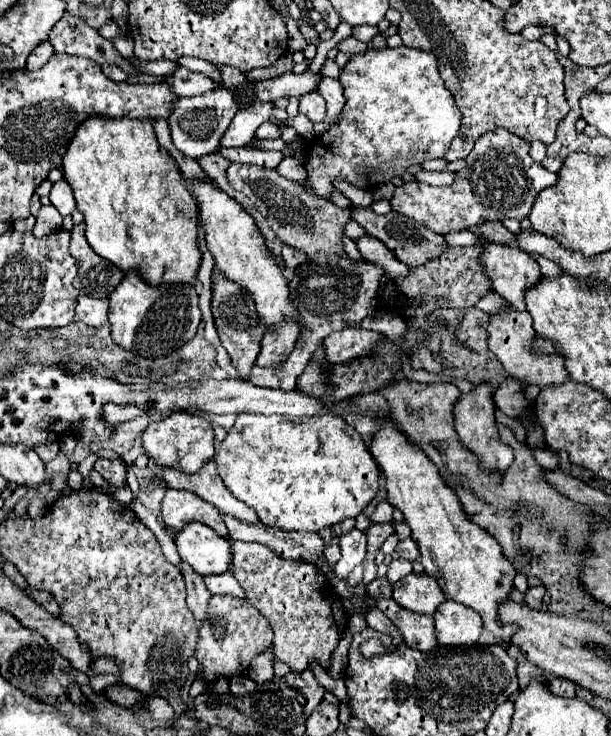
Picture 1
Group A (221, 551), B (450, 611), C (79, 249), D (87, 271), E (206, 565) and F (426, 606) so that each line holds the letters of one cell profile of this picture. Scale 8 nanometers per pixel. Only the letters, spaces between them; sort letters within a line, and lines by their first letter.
A E
B
C D
F

